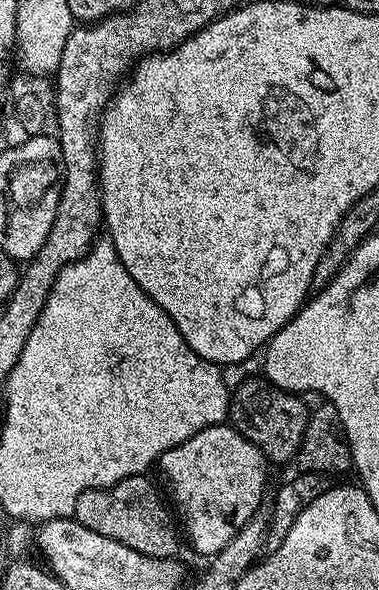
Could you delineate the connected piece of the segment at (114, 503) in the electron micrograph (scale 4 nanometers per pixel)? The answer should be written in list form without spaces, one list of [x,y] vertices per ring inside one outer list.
[[[136,474],[119,480],[114,486],[83,492],[75,504],[73,517],[79,524],[91,528],[91,532],[119,540],[119,544],[127,544],[127,548],[135,548],[135,552],[140,554],[156,558],[177,558],[177,549],[180,548],[182,539],[179,537],[174,511],[166,499],[165,502],[149,476]]]

